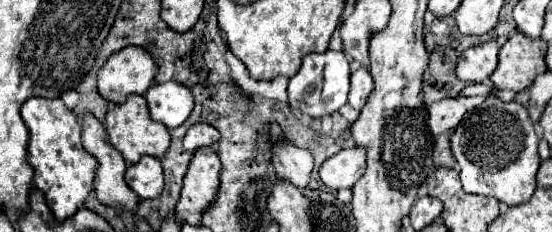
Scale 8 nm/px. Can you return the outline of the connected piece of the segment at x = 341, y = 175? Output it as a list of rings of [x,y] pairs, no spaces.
[[[347,147],[341,149],[337,155],[329,157],[321,165],[319,177],[327,187],[343,189],[343,187],[353,187],[355,181],[363,175],[363,169],[365,169],[363,149]]]

